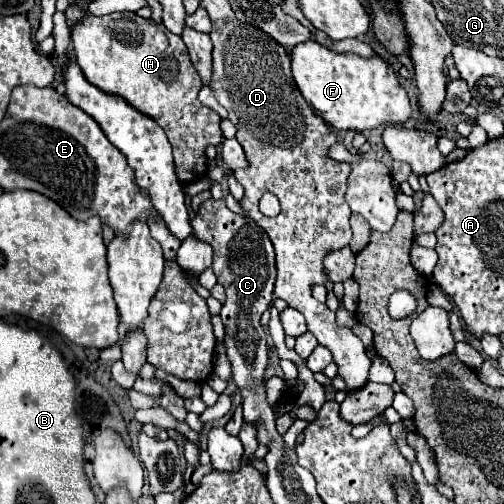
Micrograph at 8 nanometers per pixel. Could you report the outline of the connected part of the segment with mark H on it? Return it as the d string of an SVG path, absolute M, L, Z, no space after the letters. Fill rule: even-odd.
M89 12L89 18L81 18L71 30L73 52L75 52L77 64L83 70L85 78L93 82L93 86L103 88L105 92L115 92L123 96L139 112L151 116L165 130L173 146L177 178L183 184L191 184L195 180L201 180L207 172L205 146L207 144L217 146L223 140L223 134L219 128L221 116L197 100L197 92L201 88L199 72L195 70L181 36L171 36L171 38L167 38L167 28L163 24L157 24L155 20L145 20L137 16L135 12L116 12L104 16L93 16Z

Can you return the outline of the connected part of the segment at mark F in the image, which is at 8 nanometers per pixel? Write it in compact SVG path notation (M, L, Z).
M309 38L291 50L291 70L311 110L335 130L363 132L375 126L403 124L411 116L407 92L397 82L393 68L377 56L363 58L357 54L337 54Z

